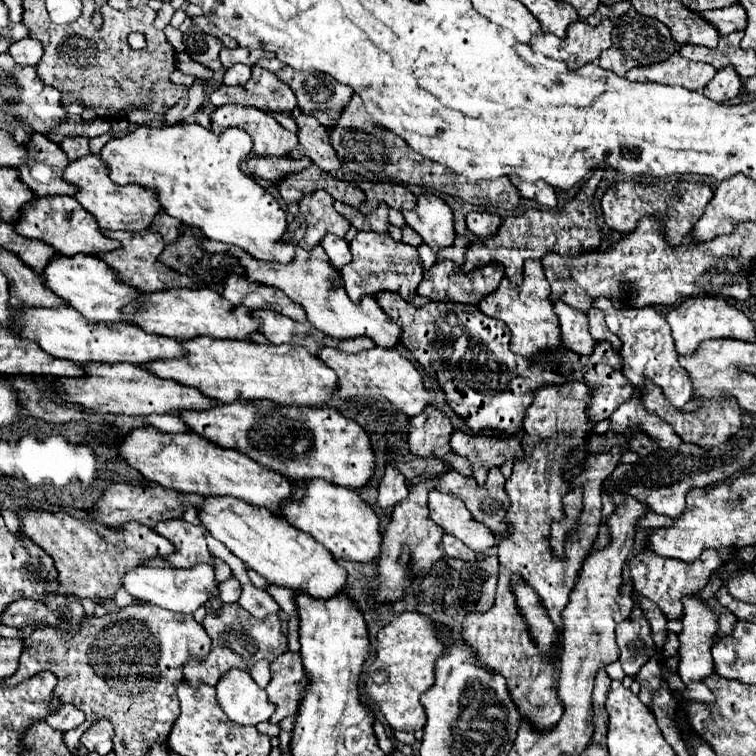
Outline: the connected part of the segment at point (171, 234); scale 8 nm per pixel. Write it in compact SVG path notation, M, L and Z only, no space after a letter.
M161 211L161 213L153 219L153 225L151 225L153 231L159 231L159 233L161 233L161 237L165 239L165 243L173 241L173 239L181 233L179 227L181 227L181 223L179 223L175 217L167 215L165 211Z

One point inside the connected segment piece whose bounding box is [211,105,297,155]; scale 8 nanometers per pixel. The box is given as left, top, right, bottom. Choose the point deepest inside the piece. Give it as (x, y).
(269, 138)

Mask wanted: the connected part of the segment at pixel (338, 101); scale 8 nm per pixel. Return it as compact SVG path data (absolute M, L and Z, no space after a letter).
M283 67L277 71L277 77L293 89L299 109L313 115L327 129L335 125L343 105L347 105L353 95L351 87L341 85L331 75L321 71L297 71Z

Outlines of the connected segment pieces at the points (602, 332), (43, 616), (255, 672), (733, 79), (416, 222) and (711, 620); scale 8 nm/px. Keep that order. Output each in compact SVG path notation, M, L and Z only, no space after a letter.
M589 309L589 333L593 335L595 341L609 341L615 351L620 351L622 343L617 335L612 334L607 325L605 325L605 317L601 311L597 309Z
M25 597L9 603L1 615L3 625L11 625L17 629L21 629L33 621L49 621L51 625L59 627L61 623L65 623L65 617L59 615L57 611L51 611L43 601L33 601L33 599L25 599Z
M259 661L253 669L251 669L251 677L255 679L255 683L259 687L267 687L267 683L271 681L269 677L269 663L267 661Z
M731 65L727 69L717 71L711 83L707 83L705 87L705 95L717 103L735 99L739 91L741 91L741 77L735 73L735 69L731 69Z
M421 193L415 209L403 209L403 215L407 225L415 229L433 251L453 245L455 231L451 207L435 193Z
M687 597L687 601L683 601L685 605L685 611L683 611L683 631L679 633L679 641L681 641L681 647L679 647L679 675L685 683L685 691L681 693L685 699L689 701L701 701L701 703L711 703L715 701L711 689L707 689L703 685L703 679L707 675L713 673L713 661L709 661L711 657L711 647L713 647L713 635L717 633L717 617L711 613L709 607L705 607L697 597Z

